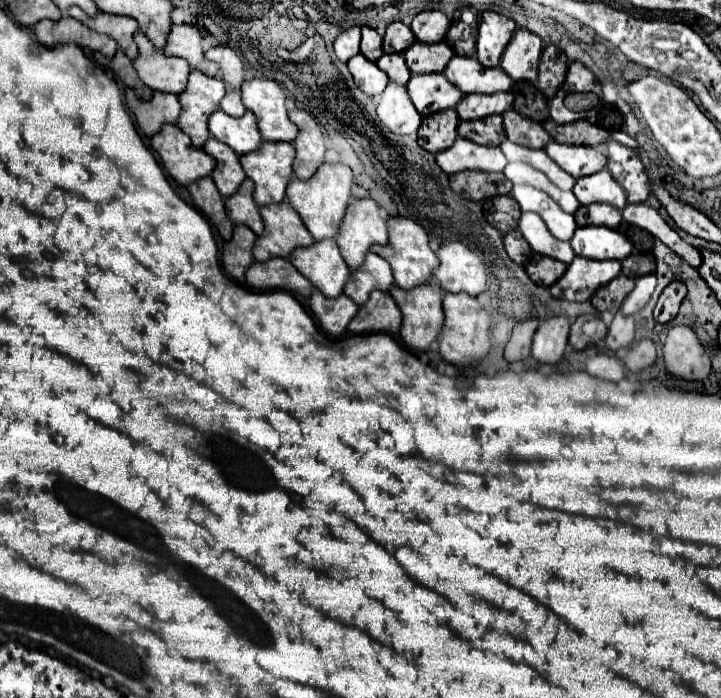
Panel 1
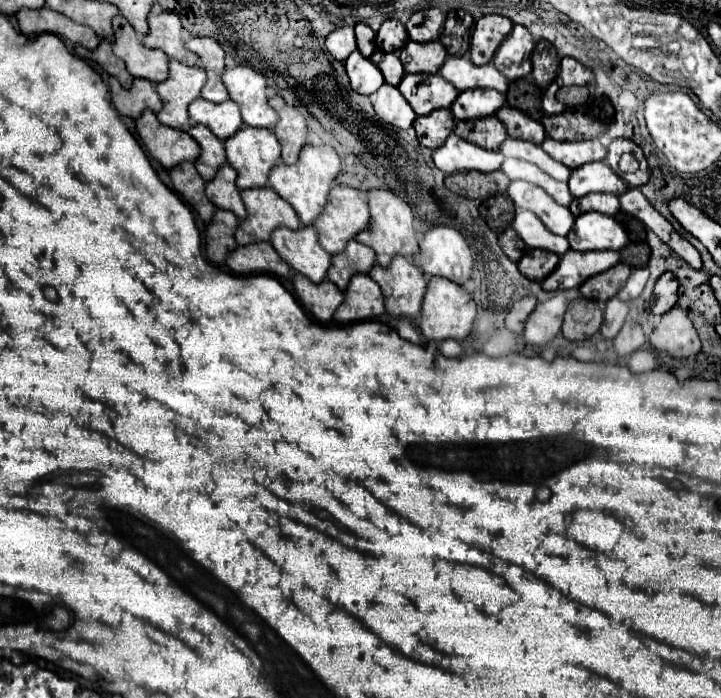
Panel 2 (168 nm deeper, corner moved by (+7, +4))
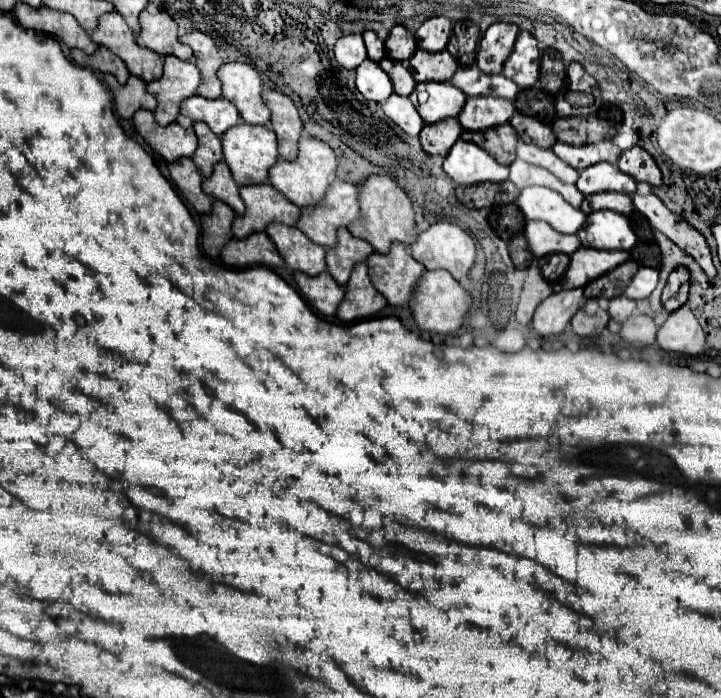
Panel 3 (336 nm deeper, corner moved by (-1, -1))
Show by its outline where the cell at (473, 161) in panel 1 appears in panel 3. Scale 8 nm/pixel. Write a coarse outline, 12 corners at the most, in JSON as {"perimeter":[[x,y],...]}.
{"perimeter":[[458,140],[444,172],[460,186],[508,180],[480,146]]}

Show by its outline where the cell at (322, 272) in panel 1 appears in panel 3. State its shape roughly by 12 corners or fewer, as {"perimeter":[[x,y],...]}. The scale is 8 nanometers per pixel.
{"perimeter":[[272,222],[266,234],[288,268],[316,276],[326,250],[296,226]]}

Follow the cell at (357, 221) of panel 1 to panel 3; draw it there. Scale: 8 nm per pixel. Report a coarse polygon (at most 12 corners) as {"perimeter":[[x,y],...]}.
{"perimeter":[[334,180],[324,200],[302,208],[296,228],[336,244],[336,230],[358,218],[358,188]]}

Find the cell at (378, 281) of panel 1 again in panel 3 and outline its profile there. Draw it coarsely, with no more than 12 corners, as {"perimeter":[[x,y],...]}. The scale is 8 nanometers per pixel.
{"perimeter":[[346,228],[326,250],[328,272],[342,286],[372,246]]}

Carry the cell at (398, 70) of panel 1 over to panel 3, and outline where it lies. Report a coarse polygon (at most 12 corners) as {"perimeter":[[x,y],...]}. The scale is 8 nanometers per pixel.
{"perimeter":[[384,58],[378,64],[390,76],[396,94],[416,88],[406,62]]}

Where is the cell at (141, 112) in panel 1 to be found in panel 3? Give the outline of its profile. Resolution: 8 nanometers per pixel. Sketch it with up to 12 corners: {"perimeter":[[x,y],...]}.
{"perimeter":[[130,76],[112,90],[120,118],[132,118],[140,108],[156,108],[146,84]]}

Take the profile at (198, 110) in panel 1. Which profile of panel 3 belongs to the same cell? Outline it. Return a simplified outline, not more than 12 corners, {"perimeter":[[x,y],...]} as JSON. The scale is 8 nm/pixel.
{"perimeter":[[164,58],[164,72],[146,84],[160,126],[176,120],[180,102],[194,96],[200,70],[188,60]]}

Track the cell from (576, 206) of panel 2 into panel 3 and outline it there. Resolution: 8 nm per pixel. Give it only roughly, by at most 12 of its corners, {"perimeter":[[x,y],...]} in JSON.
{"perimeter":[[622,192],[586,196],[582,212],[632,212],[632,198]]}

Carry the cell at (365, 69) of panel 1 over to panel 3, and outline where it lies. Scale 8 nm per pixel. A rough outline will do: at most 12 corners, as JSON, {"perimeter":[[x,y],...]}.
{"perimeter":[[376,62],[356,68],[356,88],[380,104],[394,94],[388,74]]}

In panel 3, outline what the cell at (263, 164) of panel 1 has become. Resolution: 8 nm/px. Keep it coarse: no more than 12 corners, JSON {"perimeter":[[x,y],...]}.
{"perimeter":[[236,124],[222,154],[238,186],[268,180],[278,162],[268,126]]}

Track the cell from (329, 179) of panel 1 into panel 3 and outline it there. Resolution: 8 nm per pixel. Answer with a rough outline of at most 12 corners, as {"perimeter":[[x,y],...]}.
{"perimeter":[[298,142],[294,162],[278,160],[270,184],[296,206],[324,198],[336,178],[334,150]]}

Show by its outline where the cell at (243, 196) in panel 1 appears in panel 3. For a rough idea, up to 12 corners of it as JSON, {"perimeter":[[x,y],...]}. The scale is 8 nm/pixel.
{"perimeter":[[218,162],[202,190],[244,214],[244,202],[226,162]]}

